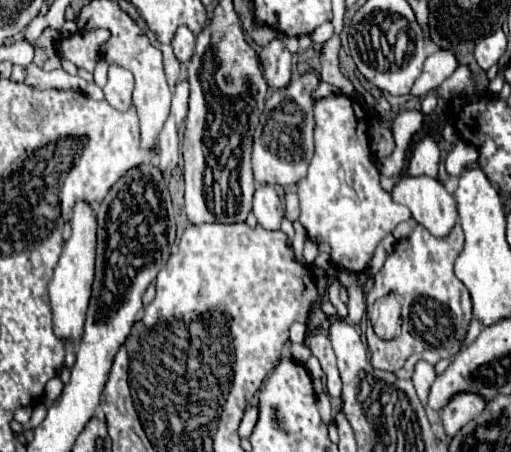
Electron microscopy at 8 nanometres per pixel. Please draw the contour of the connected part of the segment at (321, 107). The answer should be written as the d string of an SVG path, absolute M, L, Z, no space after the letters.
M331 95L315 103L315 155L305 179L297 183L297 195L301 199L301 225L315 241L325 241L331 247L331 261L343 271L363 273L375 253L379 241L389 235L395 225L407 221L411 211L405 205L393 203L391 195L379 183L379 171L371 159L367 141L367 115L359 103L345 95Z

